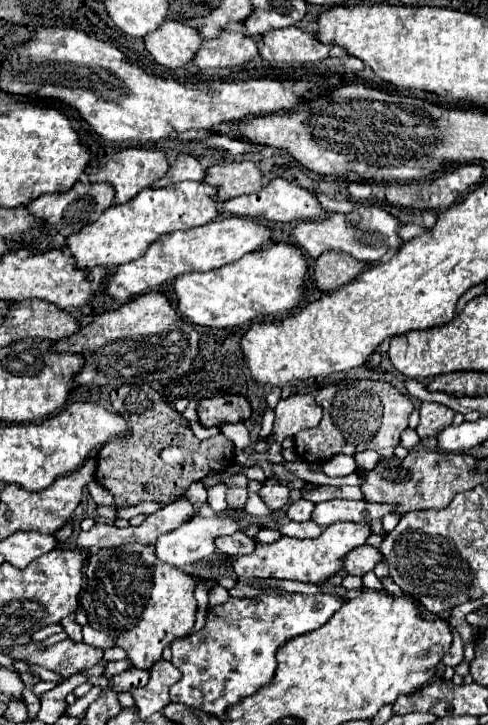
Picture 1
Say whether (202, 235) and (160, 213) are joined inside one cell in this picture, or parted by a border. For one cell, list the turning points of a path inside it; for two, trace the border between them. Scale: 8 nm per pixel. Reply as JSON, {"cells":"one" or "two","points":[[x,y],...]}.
{"cells":"two","points":[[115,267],[136,260],[147,251],[147,248],[155,240],[158,240],[165,234],[179,230],[190,230],[191,228],[208,224],[222,216]]}

